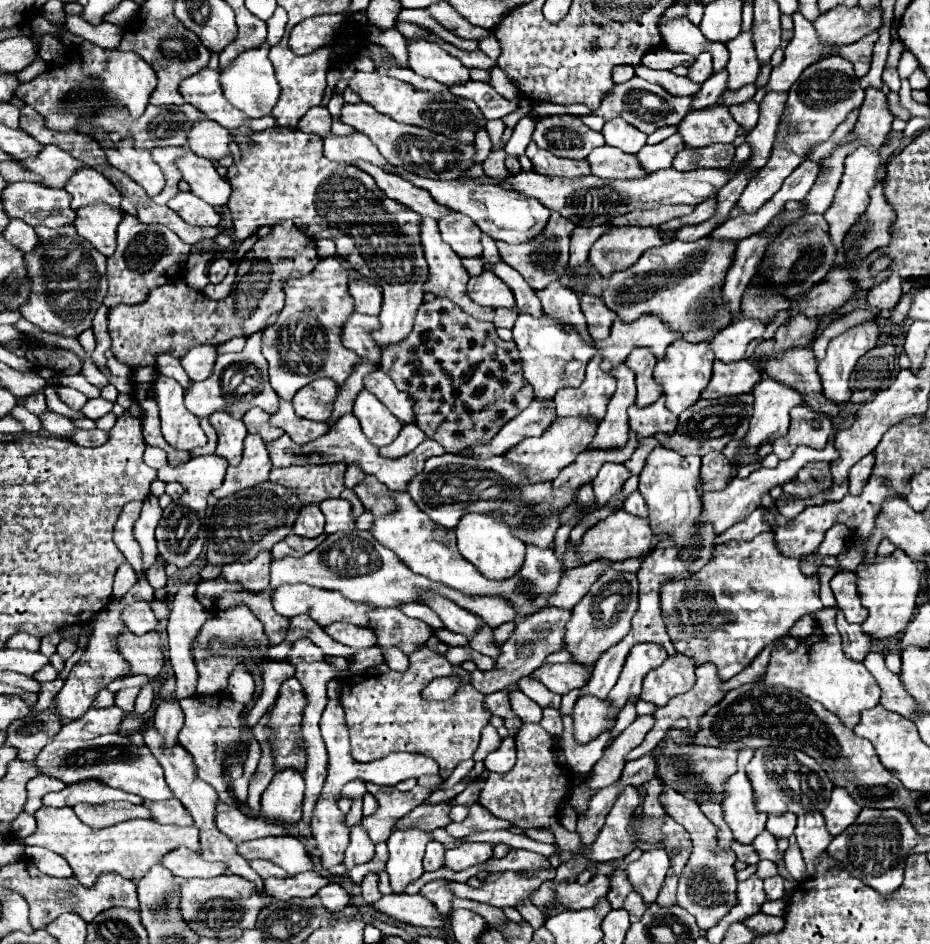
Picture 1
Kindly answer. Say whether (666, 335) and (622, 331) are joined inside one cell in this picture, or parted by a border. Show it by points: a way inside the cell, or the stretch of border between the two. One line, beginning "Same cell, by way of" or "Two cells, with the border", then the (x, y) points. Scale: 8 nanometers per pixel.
Same cell, by way of (644, 333)

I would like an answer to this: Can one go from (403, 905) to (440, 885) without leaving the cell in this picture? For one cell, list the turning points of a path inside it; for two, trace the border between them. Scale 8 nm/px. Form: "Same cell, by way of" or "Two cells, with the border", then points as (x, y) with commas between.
Two cells, with the border (418, 894), (429, 900), (429, 903), (436, 907), (441, 917), (447, 917)

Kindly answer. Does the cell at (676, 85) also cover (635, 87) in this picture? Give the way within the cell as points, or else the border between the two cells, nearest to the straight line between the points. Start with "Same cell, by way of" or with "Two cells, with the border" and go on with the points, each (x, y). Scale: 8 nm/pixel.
Two cells, with the border (635, 75), (648, 82), (663, 86), (664, 90), (667, 90), (674, 96), (695, 95)

